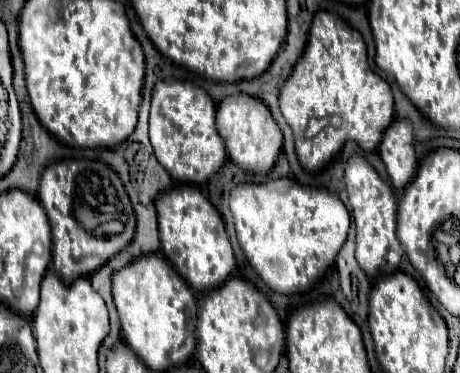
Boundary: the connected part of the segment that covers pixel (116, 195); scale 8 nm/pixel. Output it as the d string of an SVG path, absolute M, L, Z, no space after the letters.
M64 160L50 164L42 170L38 200L46 210L46 216L52 226L52 242L54 242L54 256L52 264L54 270L70 282L76 276L90 276L94 270L104 266L110 258L122 252L136 232L136 216L130 204L130 198L118 178L118 174L104 162L98 160Z

